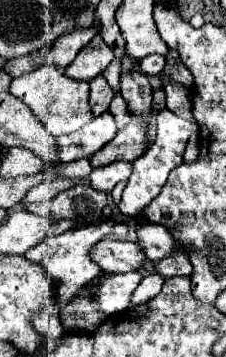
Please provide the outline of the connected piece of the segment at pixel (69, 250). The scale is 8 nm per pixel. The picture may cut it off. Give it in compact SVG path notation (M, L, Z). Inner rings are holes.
M101 220L97 224L87 224L85 228L75 228L75 230L69 230L69 232L63 232L59 236L47 236L43 238L37 246L33 246L25 258L43 266L45 272L49 272L49 276L53 278L53 282L57 282L57 298L67 302L69 296L73 296L73 292L79 290L79 286L85 286L89 280L93 280L97 274L101 274L101 266L97 266L93 260L91 260L91 250L93 246L103 240L107 234L121 234L121 232L127 232L127 226L125 224L117 224L113 220Z

